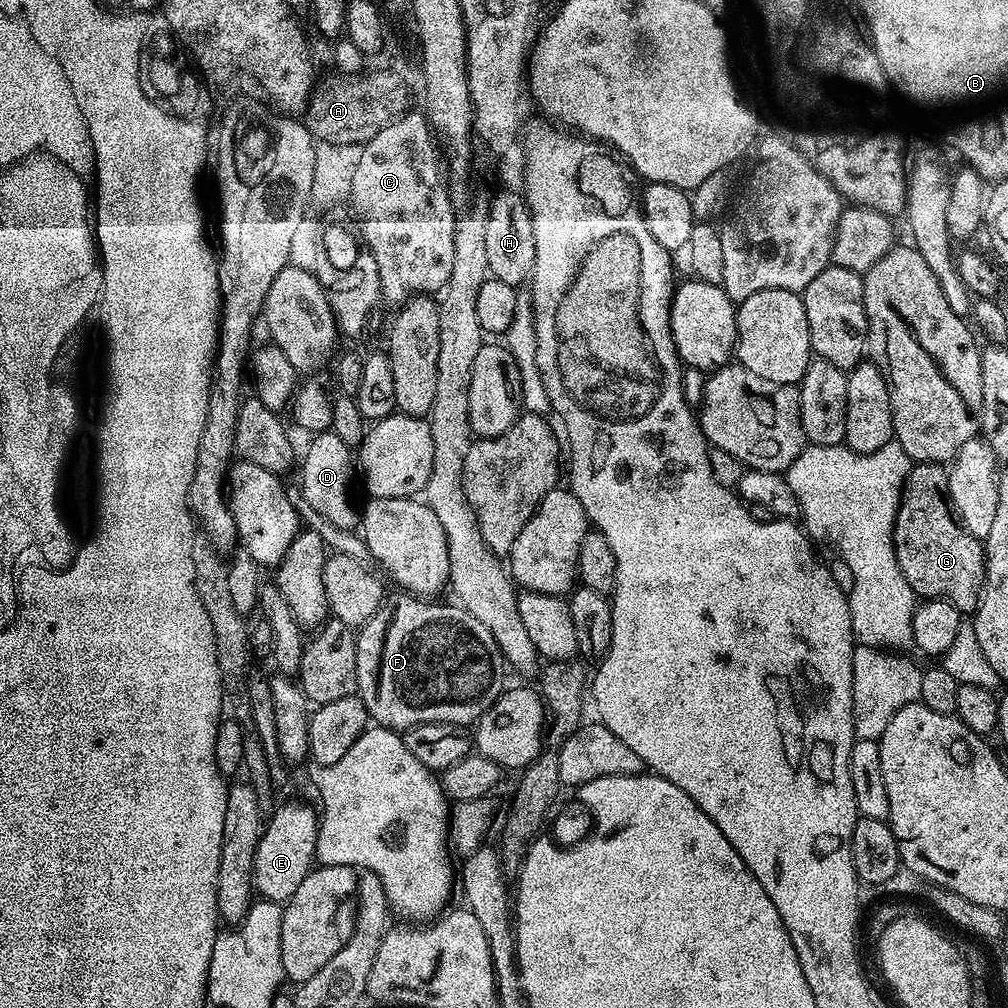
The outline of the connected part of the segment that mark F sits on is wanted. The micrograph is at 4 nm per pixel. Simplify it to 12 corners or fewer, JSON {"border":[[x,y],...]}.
{"border":[[385,599],[356,632],[377,725],[475,725],[506,688],[455,603]]}

